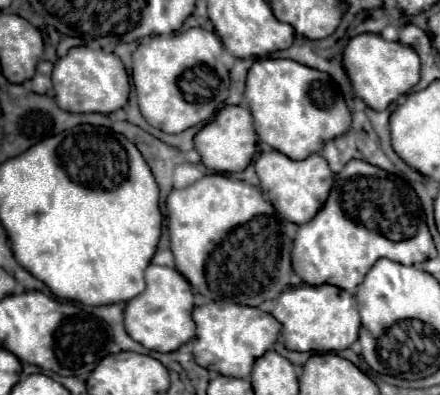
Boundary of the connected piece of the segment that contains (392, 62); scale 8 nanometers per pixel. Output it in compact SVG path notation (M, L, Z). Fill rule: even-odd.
M363 33L353 37L345 47L343 65L355 95L375 111L387 109L389 103L393 103L399 95L405 95L419 81L417 53L399 41L385 41L381 35L375 33Z

